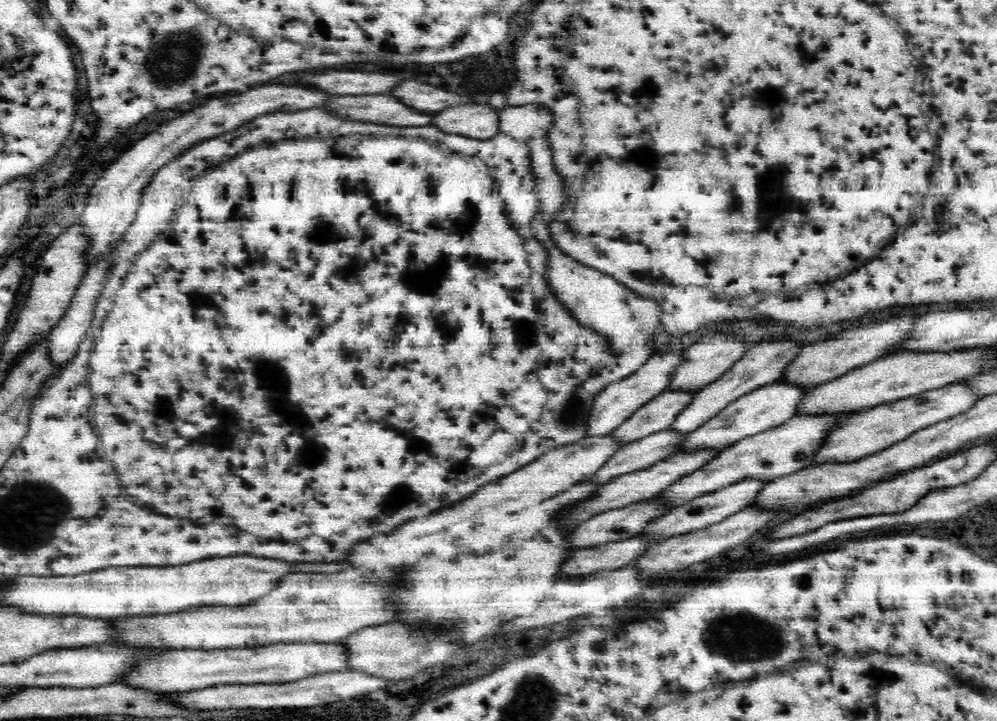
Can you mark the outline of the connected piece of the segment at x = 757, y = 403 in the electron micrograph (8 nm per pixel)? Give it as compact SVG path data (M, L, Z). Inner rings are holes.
M786 382L761 386L732 401L726 408L715 414L716 416L710 418L710 421L688 433L688 438L684 440L684 444L678 448L678 452L674 453L696 449L724 450L726 446L733 445L743 438L754 436L769 428L784 424L784 422L795 418L798 404L802 402L802 398L808 390L810 388L787 384Z

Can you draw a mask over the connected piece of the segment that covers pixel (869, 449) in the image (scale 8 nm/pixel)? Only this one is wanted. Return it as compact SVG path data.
M953 383L936 390L915 394L908 398L884 403L862 412L854 413L846 421L836 424L828 434L824 444L814 452L816 464L826 462L856 461L866 455L874 454L908 438L914 432L927 426L959 416L970 410L978 400L978 393L970 385Z

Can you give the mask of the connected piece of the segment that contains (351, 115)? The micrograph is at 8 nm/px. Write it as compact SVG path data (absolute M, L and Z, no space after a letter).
M368 94L368 96L336 96L332 102L322 104L328 110L334 110L338 116L346 119L370 120L390 126L428 126L434 122L434 116L416 112L404 102L392 96Z

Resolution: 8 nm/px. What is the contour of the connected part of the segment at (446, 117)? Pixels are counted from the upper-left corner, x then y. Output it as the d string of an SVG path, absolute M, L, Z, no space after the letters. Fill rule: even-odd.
M484 104L446 108L438 112L434 126L444 132L472 138L492 138L500 132L498 110Z

